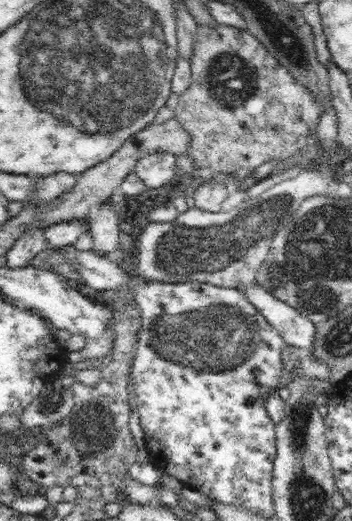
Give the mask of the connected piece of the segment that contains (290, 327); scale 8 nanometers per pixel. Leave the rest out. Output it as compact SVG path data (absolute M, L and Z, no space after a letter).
M254 286L244 292L250 302L262 312L262 316L268 320L268 324L278 330L278 334L286 340L286 344L314 350L316 342L316 324L312 324L306 316L300 316L292 306L286 302L276 300L272 294L268 294L262 286Z

